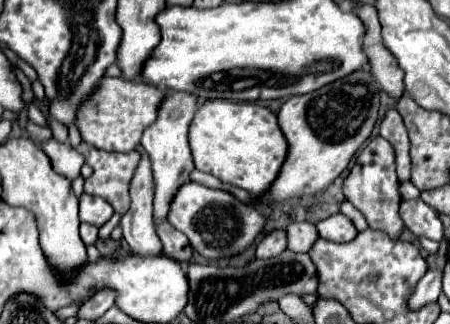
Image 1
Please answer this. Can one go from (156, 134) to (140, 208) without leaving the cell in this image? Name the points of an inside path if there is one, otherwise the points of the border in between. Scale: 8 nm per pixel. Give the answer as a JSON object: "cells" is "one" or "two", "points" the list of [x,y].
{"cells":"two","points":[[140,144],[148,153],[148,158],[151,160],[152,165],[152,180],[154,182],[155,190],[153,201],[155,221]]}

